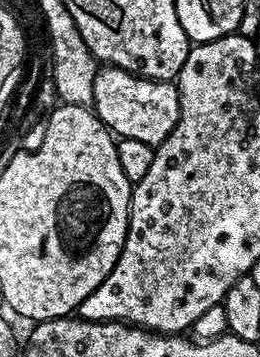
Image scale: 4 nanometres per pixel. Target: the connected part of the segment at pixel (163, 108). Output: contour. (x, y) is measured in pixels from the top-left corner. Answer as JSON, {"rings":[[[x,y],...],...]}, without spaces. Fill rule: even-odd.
{"rings":[[[108,65],[95,74],[91,102],[96,115],[119,139],[137,139],[157,147],[177,127],[179,87],[175,81],[154,81]]]}

